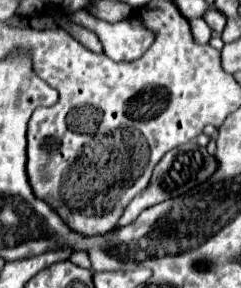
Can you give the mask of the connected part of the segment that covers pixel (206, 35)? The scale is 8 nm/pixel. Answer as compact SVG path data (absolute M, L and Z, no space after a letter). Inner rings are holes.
M193 18L189 20L195 42L198 44L207 44L212 36L211 28L203 18Z

